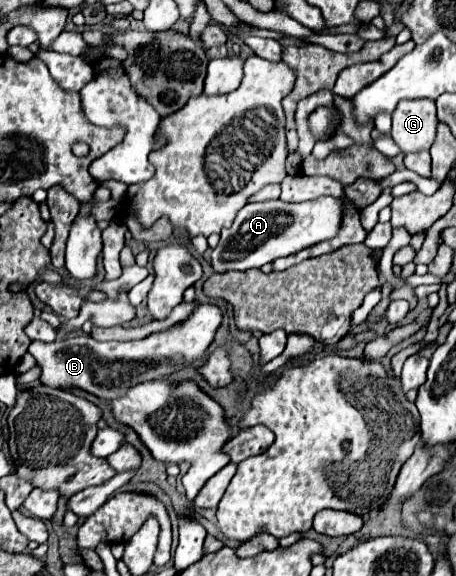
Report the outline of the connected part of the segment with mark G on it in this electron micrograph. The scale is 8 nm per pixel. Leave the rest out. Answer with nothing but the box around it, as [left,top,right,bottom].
[392,99,436,151]

